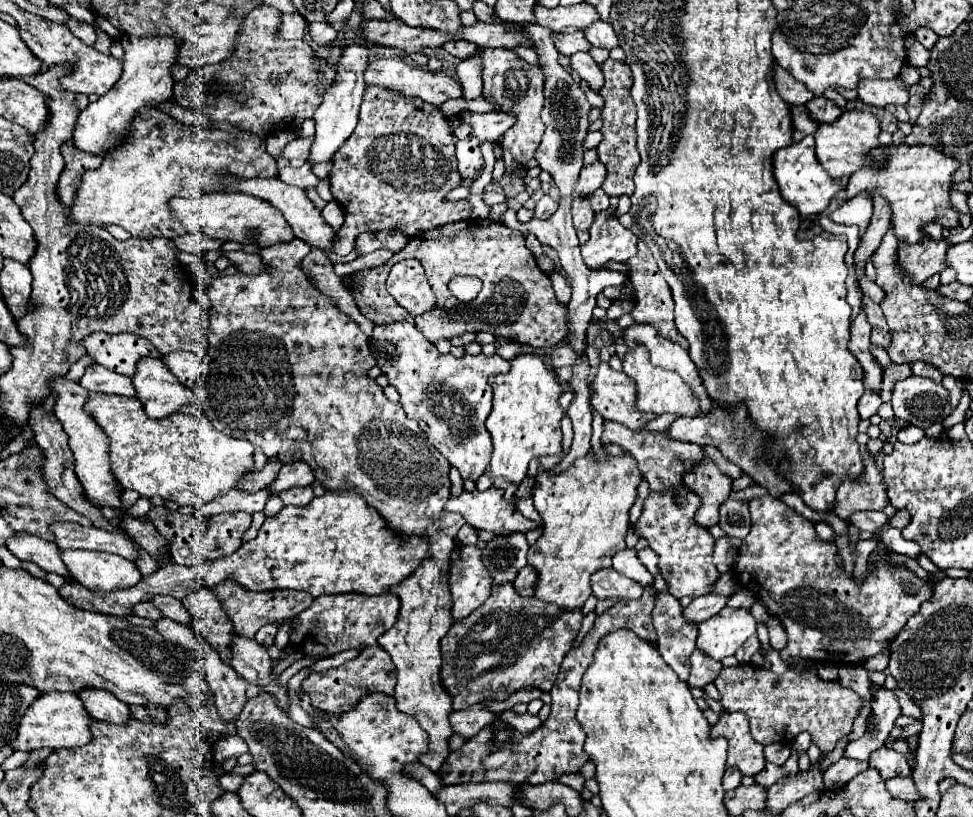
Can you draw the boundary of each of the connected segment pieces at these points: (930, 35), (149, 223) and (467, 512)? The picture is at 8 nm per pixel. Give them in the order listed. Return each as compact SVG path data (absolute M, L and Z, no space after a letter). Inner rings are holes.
M916 29L914 35L916 35L916 39L918 39L926 49L932 49L932 45L934 45L936 39L938 39L938 35L936 35L932 29Z
M140 109L134 117L134 131L126 137L126 143L120 149L114 149L104 155L104 161L98 169L86 171L82 175L82 183L74 193L74 205L70 207L68 219L82 225L118 225L138 239L166 237L174 239L180 233L186 233L182 223L170 213L168 199L170 197L200 197L202 193L220 191L220 173L234 173L238 177L276 177L276 161L266 153L264 137L254 133L232 135L224 131L204 131L198 127L182 125L170 115L152 109Z
M494 487L488 491L464 491L458 497L450 497L446 511L460 513L474 529L492 531L496 535L506 535L512 531L526 533L528 529L538 527L538 523L518 513L510 501L504 501L502 491Z

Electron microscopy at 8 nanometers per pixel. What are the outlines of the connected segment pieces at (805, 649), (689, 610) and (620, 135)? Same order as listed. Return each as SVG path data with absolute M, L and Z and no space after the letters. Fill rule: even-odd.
M772 495L752 499L750 515L752 529L742 539L732 571L736 571L740 577L748 577L748 583L744 583L744 587L754 593L764 603L766 611L770 615L776 615L782 627L786 629L788 643L780 651L780 657L784 661L808 657L814 661L832 661L836 665L864 663L868 657L880 653L884 649L884 643L892 641L906 625L906 619L910 619L920 609L920 605L932 595L932 589L914 573L900 567L890 569L886 565L888 557L882 557L878 561L878 569L874 573L868 573L862 585L856 585L854 579L848 577L838 565L836 545L820 541L812 521L800 517L796 511L792 511L788 505L784 505ZM906 585L912 585L916 593L908 593Z
M704 595L692 599L692 603L684 609L684 619L698 625L710 617L714 617L726 605L726 597L720 595Z
M608 59L600 65L604 73L604 85L598 89L598 95L604 99L602 107L602 129L600 133L604 139L598 145L598 159L606 165L606 181L602 183L602 189L606 191L608 197L620 197L620 195L632 195L634 193L634 171L638 167L640 155L636 149L636 107L630 97L630 87L632 87L632 75L630 67L622 61Z

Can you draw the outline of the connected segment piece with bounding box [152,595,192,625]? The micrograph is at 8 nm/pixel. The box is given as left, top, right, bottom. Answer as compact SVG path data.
M158 595L158 597L152 597L152 603L154 603L166 617L170 617L170 619L174 619L174 621L178 621L178 623L182 621L182 623L190 625L192 617L190 617L188 609L186 609L178 599L174 599L174 597L170 597L170 595Z

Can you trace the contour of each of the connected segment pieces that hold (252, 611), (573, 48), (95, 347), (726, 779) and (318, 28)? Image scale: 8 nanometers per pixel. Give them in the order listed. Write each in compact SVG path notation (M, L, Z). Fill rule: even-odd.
M226 581L226 583L220 583L218 587L214 587L216 591L216 597L222 605L222 609L226 611L226 615L232 619L234 623L234 631L240 633L242 637L254 637L254 633L268 625L268 623L280 623L280 621L286 621L294 615L298 615L300 611L304 611L314 599L310 597L310 593L302 593L302 591L290 591L290 589L278 589L278 591L270 591L270 593L254 593L254 591L248 591L244 589L242 585L238 583L232 583L232 581Z
M584 31L574 33L554 33L554 45L562 55L572 55L578 51L588 51L592 45L586 41Z
M92 333L82 339L88 355L98 363L104 365L110 371L122 373L132 377L136 371L136 361L140 357L162 357L150 341L144 341L144 337L136 337L130 333Z
M726 767L726 773L722 777L722 789L724 791L732 791L740 785L740 779L742 779L742 773L738 773L738 769L734 767Z
M310 23L308 35L316 45L330 45L336 39L336 29L328 23Z

